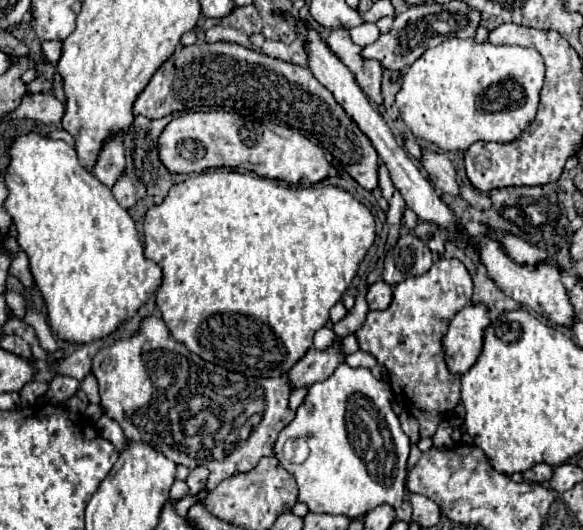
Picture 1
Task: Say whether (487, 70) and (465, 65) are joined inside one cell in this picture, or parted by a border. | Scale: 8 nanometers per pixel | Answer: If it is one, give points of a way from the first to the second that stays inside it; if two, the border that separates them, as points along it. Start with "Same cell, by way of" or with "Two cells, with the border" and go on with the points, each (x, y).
Same cell, by way of (467, 76)

